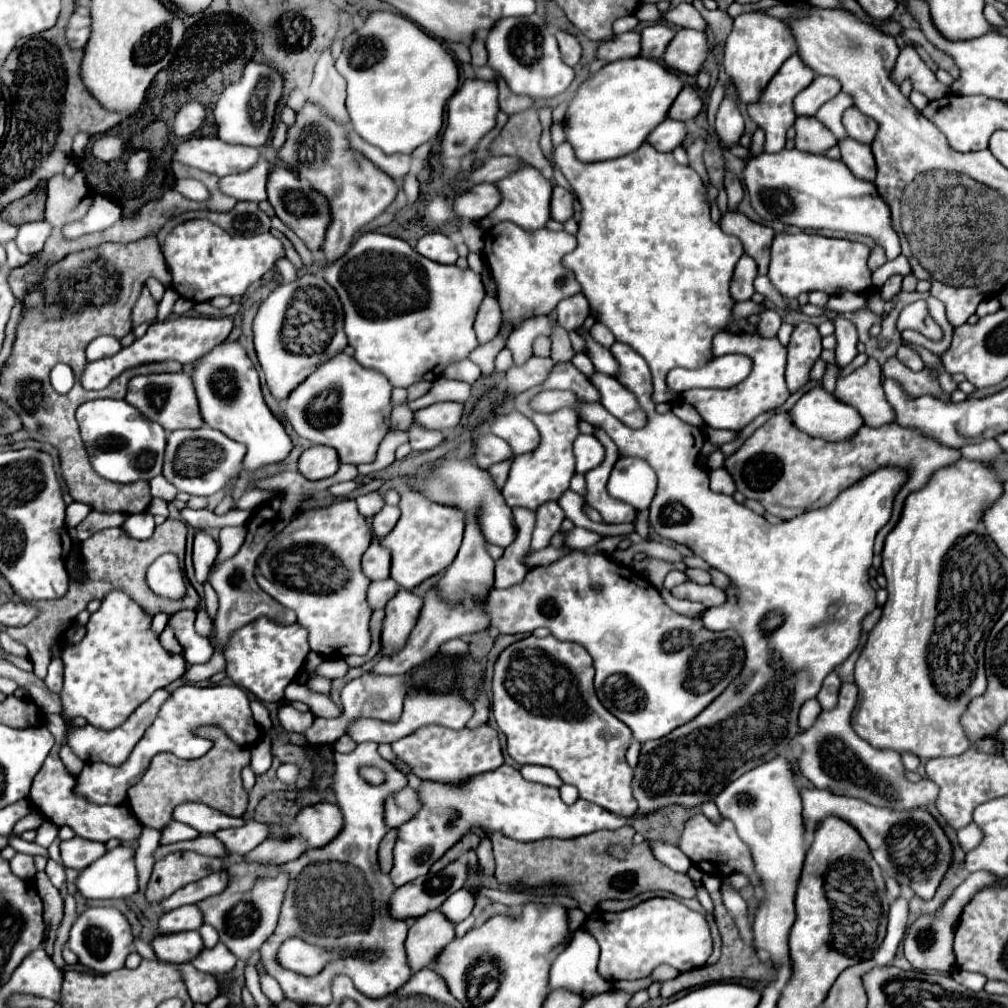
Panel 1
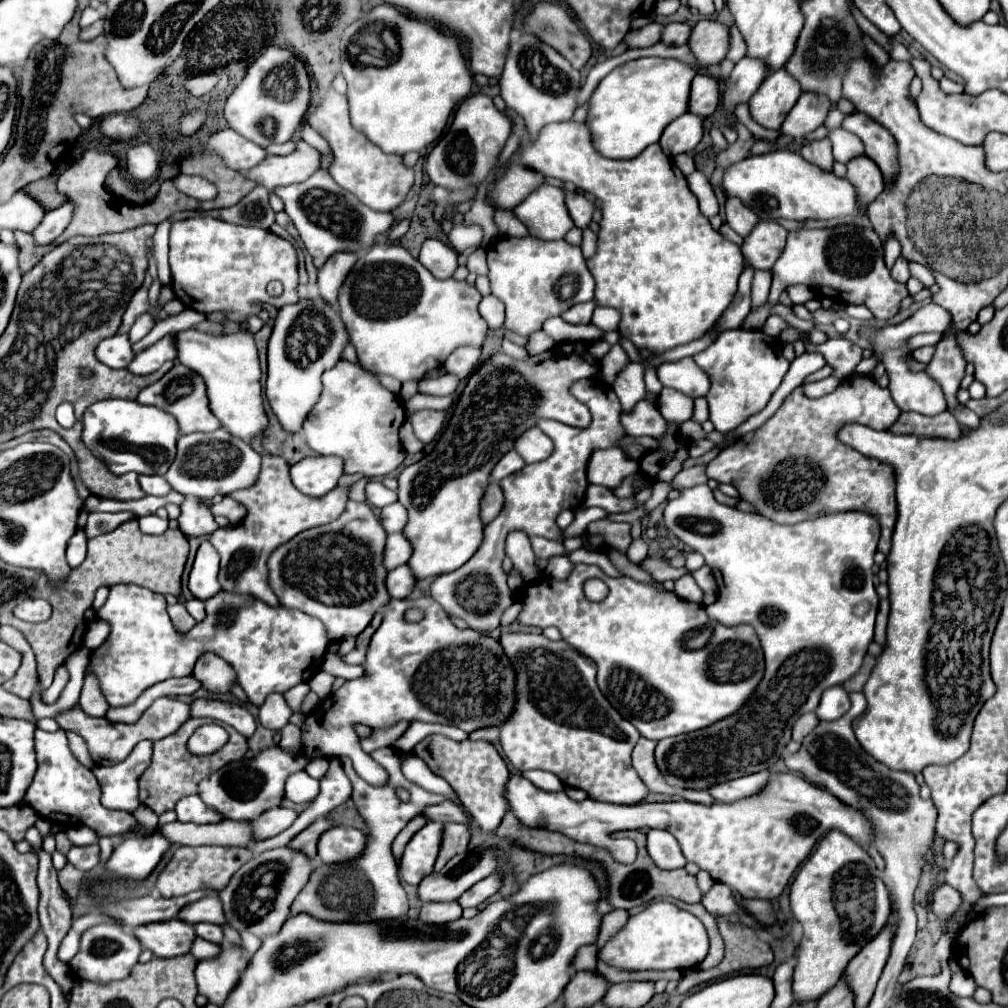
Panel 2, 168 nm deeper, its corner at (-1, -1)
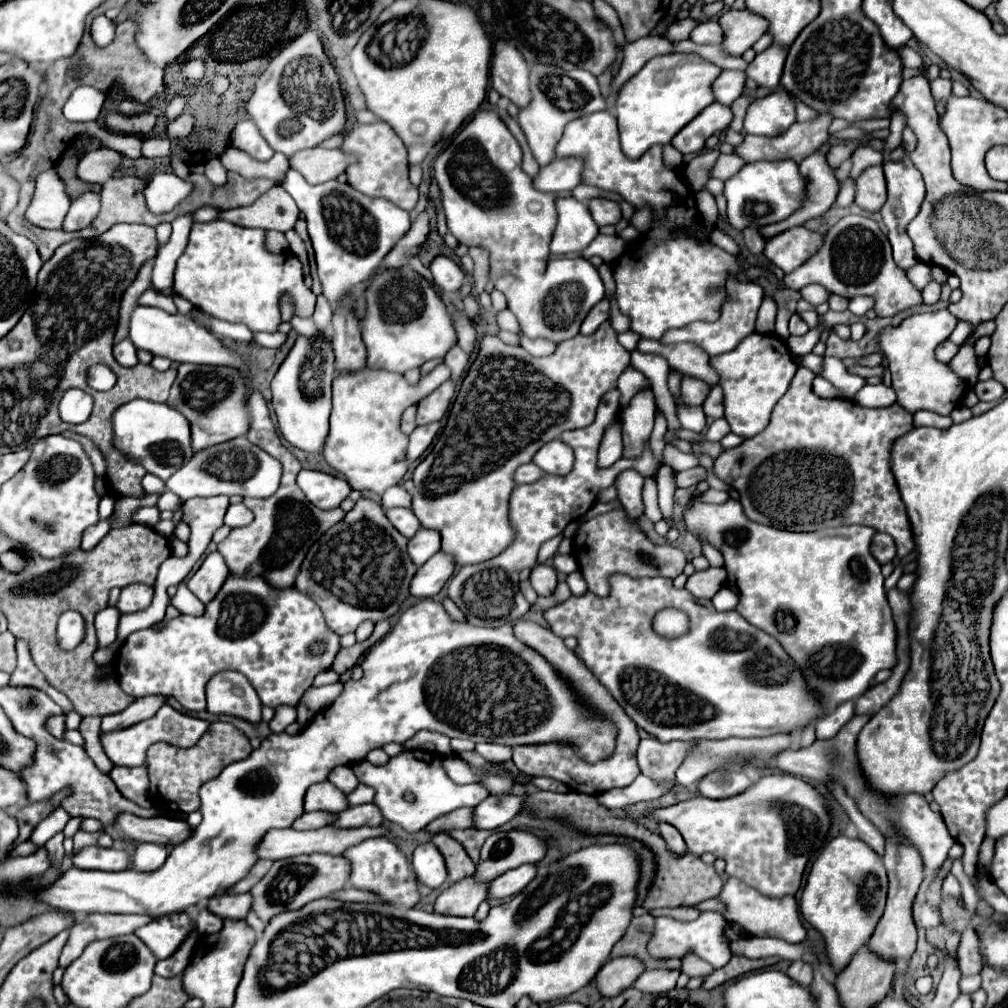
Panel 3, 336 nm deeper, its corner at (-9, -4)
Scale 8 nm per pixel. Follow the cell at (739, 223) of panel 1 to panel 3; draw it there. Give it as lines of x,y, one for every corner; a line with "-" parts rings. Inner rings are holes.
792,227
770,237
762,255
778,265
784,273
790,273
800,267
800,263
804,263
812,253
816,253
820,249
820,243
820,233
808,231
804,227

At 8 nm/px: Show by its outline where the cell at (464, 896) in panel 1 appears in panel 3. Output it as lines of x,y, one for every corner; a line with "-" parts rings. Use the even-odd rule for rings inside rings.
520,865
516,869
510,869
490,883
488,899
512,897
512,895
520,893
534,877
536,877
536,867
534,865

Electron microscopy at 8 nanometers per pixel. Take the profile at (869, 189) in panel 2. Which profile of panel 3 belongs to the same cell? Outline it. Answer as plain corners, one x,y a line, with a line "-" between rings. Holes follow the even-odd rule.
882,165
868,167
856,179
856,205
864,211
880,211
886,203
886,181
882,173

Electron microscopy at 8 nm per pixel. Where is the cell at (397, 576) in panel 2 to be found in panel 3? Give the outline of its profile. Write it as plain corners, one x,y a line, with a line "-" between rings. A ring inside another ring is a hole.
436,553
430,557
412,577
410,581
410,595
414,597
434,597
444,583
454,573
454,563
450,555

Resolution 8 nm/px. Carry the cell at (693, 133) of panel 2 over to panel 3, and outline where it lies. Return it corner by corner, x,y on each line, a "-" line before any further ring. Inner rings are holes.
712,103
700,115
696,115
696,119
692,119
692,123
684,125
682,131
674,135
670,145
674,149
678,149
682,155
700,153
704,149
706,139
710,135
722,133
730,121
732,121
730,107
724,107
720,103

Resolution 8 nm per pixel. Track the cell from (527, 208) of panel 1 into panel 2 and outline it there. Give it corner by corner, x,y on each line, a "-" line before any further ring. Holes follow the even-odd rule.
542,184
522,204
514,208
520,222
526,224
530,234
540,240
562,240
574,228
568,208
564,204
564,190

